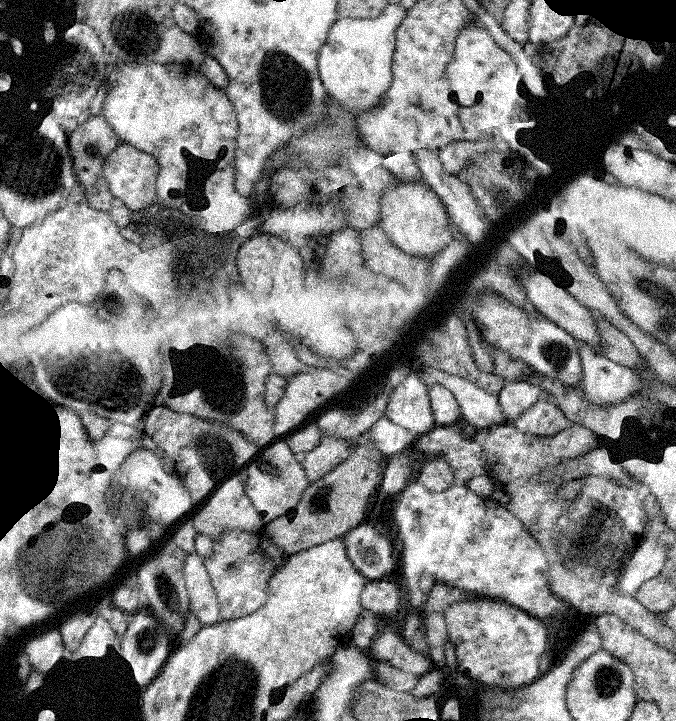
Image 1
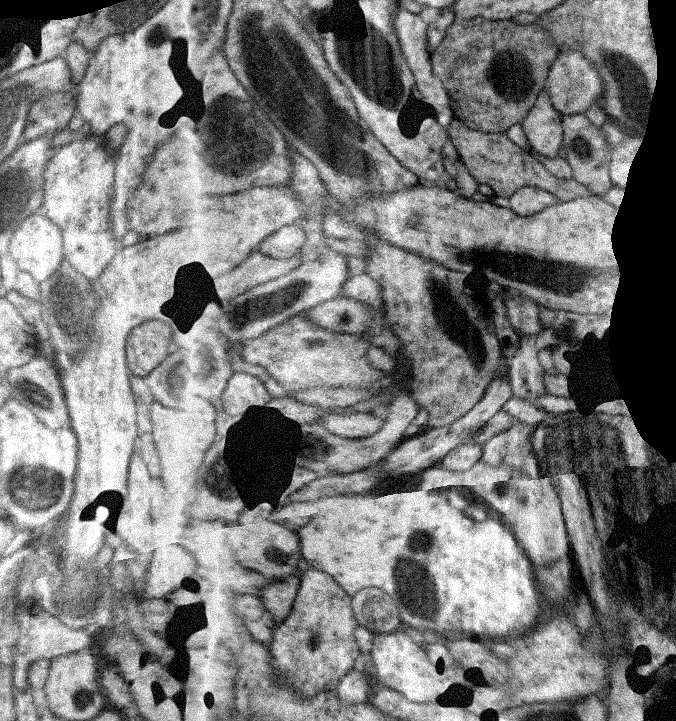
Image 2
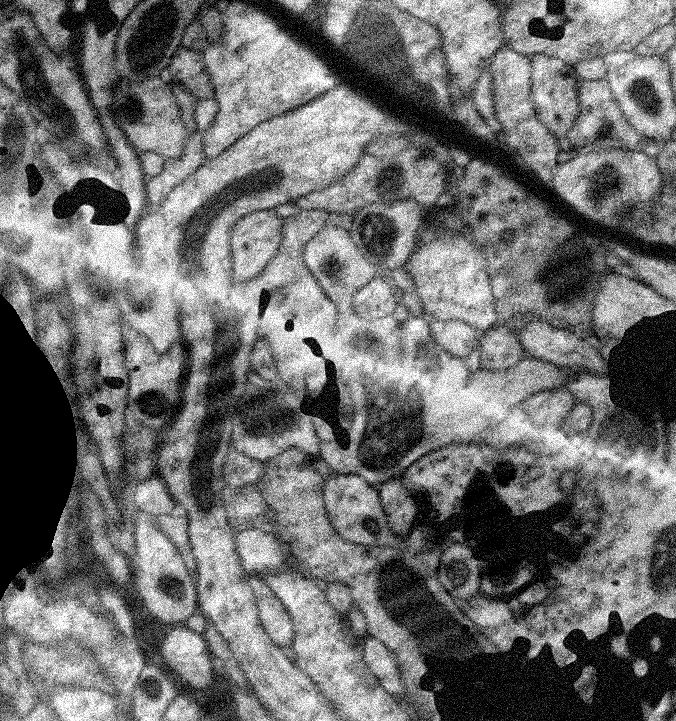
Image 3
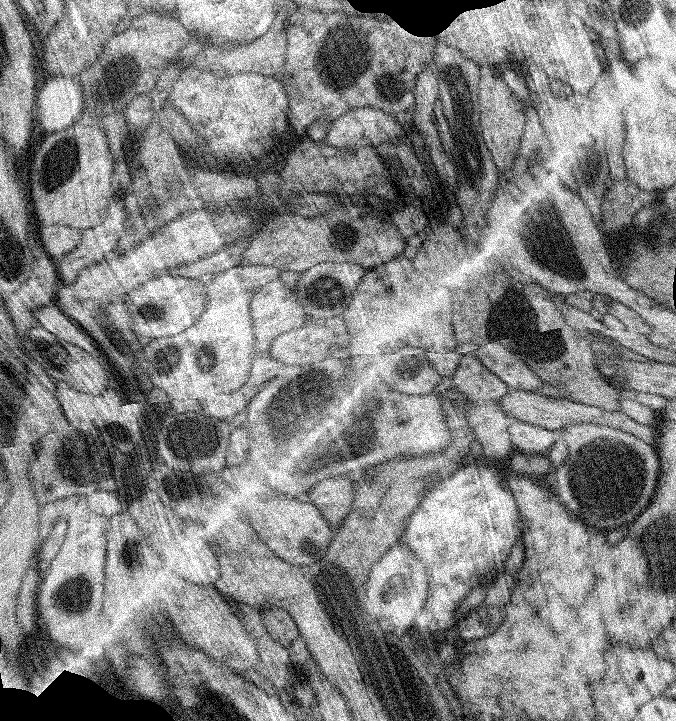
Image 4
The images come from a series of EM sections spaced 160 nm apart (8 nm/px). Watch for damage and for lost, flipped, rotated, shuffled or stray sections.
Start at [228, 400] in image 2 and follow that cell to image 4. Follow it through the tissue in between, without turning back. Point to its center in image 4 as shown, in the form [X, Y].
[302, 344]

